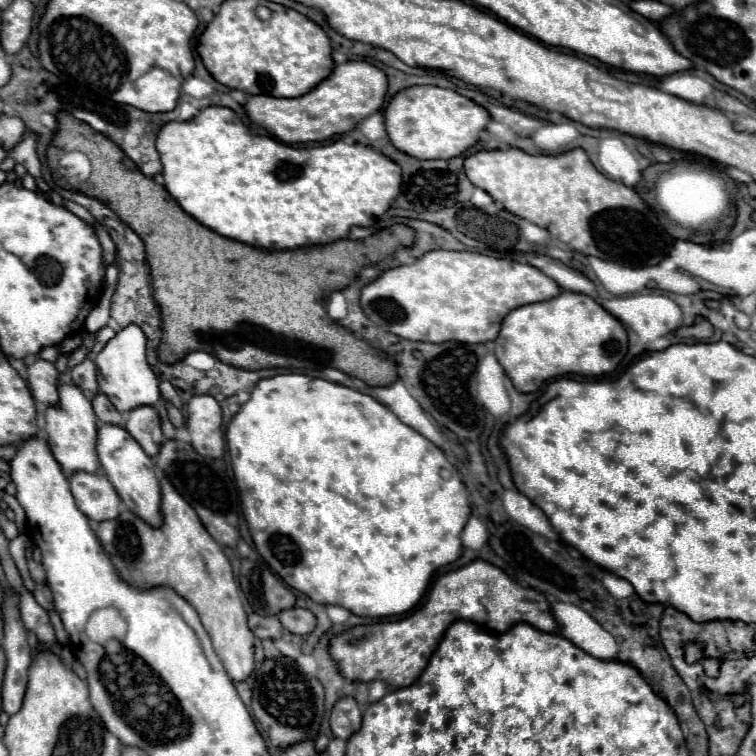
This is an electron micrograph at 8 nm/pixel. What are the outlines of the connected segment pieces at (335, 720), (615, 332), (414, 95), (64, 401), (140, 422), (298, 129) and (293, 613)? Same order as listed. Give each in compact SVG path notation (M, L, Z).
M340 699L334 705L330 715L330 727L334 737L346 741L350 735L354 735L360 729L360 723L362 723L362 713L354 699Z
M562 291L548 301L510 311L504 317L500 335L494 343L496 359L512 379L514 387L522 393L532 393L556 375L562 377L574 373L580 377L598 377L612 373L628 351L628 333L594 297Z
M418 85L418 87L402 89L388 101L384 109L384 125L386 125L390 143L398 151L412 155L416 159L452 159L464 153L468 147L472 147L478 141L478 133L486 127L488 121L490 121L490 115L484 107L476 105L474 101L470 101L468 97L462 97L460 93L452 89L440 89L432 85Z
M60 381L58 383L58 393L60 393L60 403L58 407L48 407L46 409L46 435L50 449L60 463L62 471L70 477L78 471L86 473L98 473L100 461L96 453L96 437L98 437L98 419L94 415L90 399L72 383Z
M138 407L128 413L126 431L138 441L148 457L156 457L160 445L164 443L164 433L160 429L160 417L154 407Z
M348 61L336 65L334 71L306 95L294 99L252 95L244 103L244 111L252 123L264 127L284 143L312 143L354 129L362 119L382 109L384 95L386 75L380 69L366 61Z
M302 607L282 609L278 613L278 619L284 629L288 629L290 633L296 633L296 635L306 635L316 627L316 617L312 615L312 611L302 609Z

